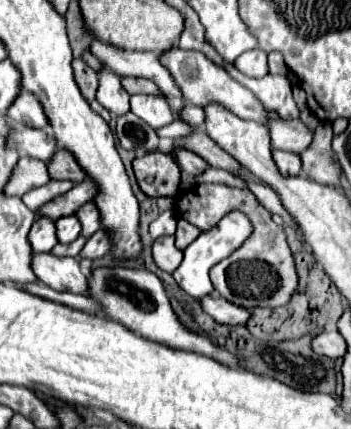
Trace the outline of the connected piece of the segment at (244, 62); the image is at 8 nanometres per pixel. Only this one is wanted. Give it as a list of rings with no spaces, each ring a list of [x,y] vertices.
[[[251,49],[237,57],[235,67],[245,73],[247,77],[265,77],[269,73],[267,67],[267,53],[263,49]]]

